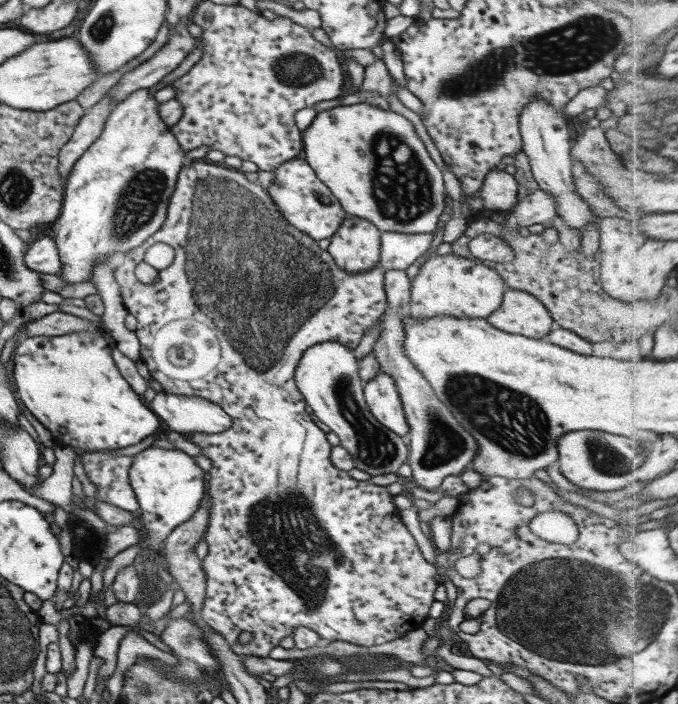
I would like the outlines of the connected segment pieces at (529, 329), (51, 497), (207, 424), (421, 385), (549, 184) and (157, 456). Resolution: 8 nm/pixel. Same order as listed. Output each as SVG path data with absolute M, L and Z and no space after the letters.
M507 288L501 306L488 316L487 321L510 334L542 339L551 331L553 318L532 293Z
M60 444L56 445L54 450L56 461L52 465L52 474L40 484L37 484L30 494L50 504L62 507L69 515L70 522L82 524L83 521L79 516L73 513L71 502L74 462L82 452L74 447L66 447Z
M161 391L150 402L152 412L177 433L220 434L230 429L230 416L218 405L198 397L178 397Z
M387 270L384 275L387 309L383 315L383 329L371 350L374 360L378 360L380 370L390 376L398 388L398 396L409 426L409 455L414 480L426 491L435 491L447 476L460 475L471 464L477 453L478 443L452 416L445 402L438 400L430 382L414 367L403 351L405 339L402 306L411 302L411 281L405 270Z
M534 97L521 112L518 127L523 140L522 149L528 156L534 180L540 189L555 196L558 203L557 215L582 236L588 225L592 223L598 225L600 219L576 192L572 172L574 160L571 155L574 140L570 138L570 130L566 122L563 111L551 107L547 100Z
M151 446L132 457L129 483L139 505L138 515L147 530L149 549L159 555L159 546L167 536L200 508L206 492L206 474L196 465L194 456L180 450Z

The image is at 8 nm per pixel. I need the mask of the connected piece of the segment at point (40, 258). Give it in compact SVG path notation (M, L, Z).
M45 235L30 243L24 255L24 262L31 271L42 274L61 274L63 264L52 235Z

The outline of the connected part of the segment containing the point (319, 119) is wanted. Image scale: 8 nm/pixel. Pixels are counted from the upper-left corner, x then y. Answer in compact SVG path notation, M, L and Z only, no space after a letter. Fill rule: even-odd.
M368 103L338 105L317 112L310 126L301 132L301 135L301 157L333 192L348 215L369 220L382 232L418 234L436 230L438 218L444 208L442 172L426 151L408 118Z

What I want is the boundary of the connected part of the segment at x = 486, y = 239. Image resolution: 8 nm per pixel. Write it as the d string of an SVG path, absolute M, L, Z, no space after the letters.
M480 233L469 242L472 257L481 262L512 262L515 252L510 243L502 236Z

